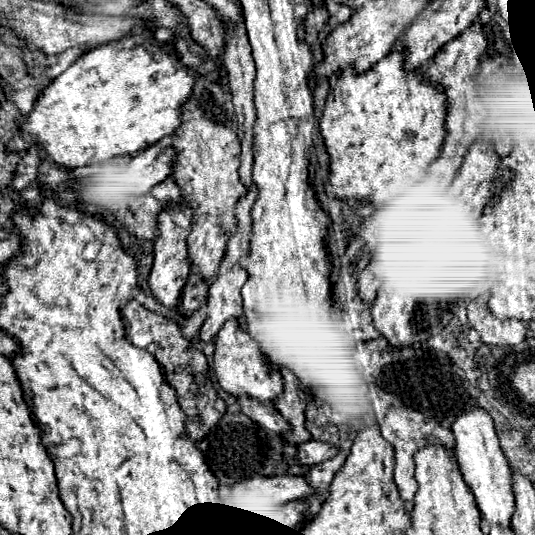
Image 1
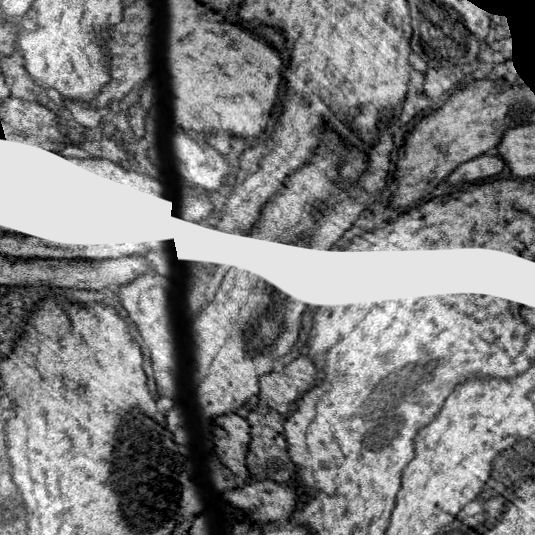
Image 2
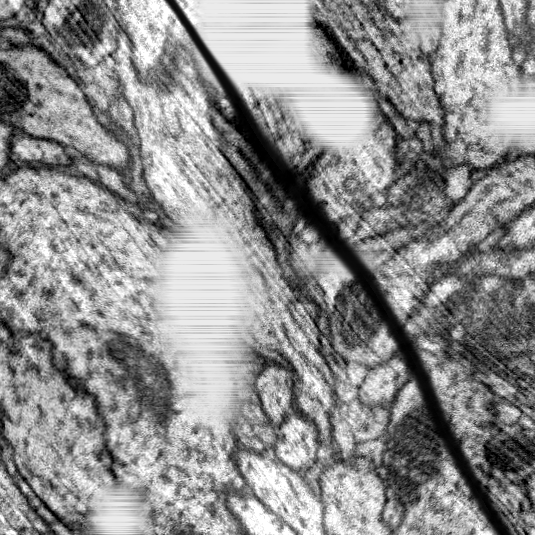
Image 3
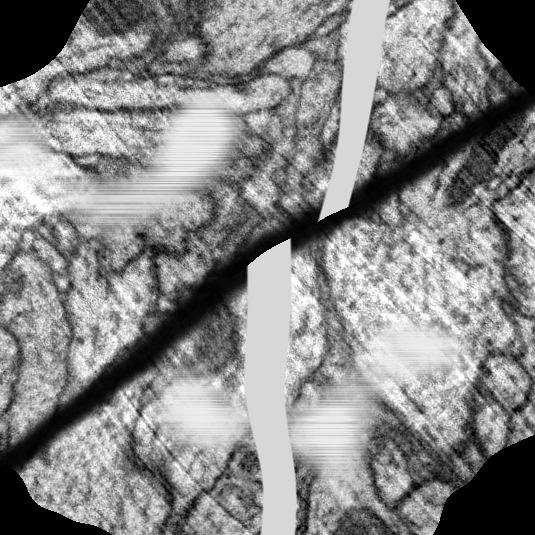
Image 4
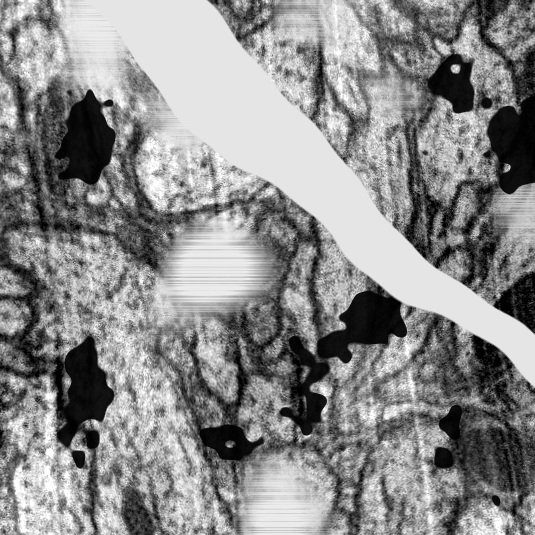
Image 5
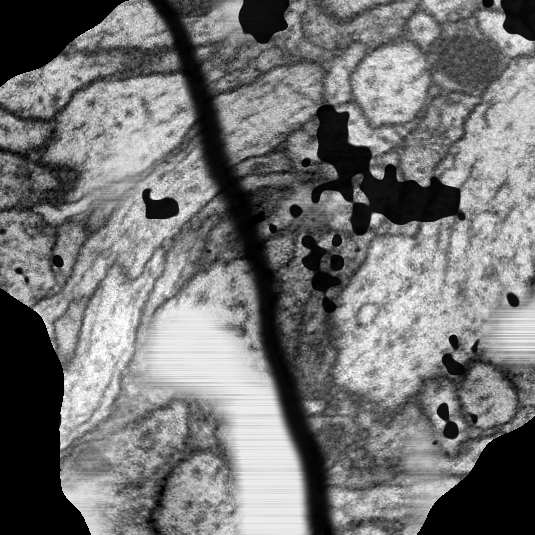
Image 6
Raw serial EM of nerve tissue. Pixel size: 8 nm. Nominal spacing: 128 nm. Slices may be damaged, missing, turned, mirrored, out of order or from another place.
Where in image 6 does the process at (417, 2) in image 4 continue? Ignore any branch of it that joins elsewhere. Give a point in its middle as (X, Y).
(390, 87)

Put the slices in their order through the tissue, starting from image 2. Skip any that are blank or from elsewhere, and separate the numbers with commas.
2, 3, 4, 5, 6, 1

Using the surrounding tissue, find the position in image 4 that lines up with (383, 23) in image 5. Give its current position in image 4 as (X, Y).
(56, 329)

